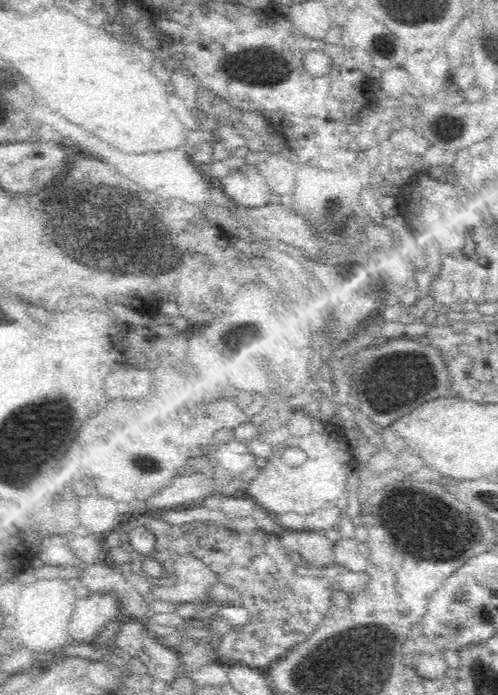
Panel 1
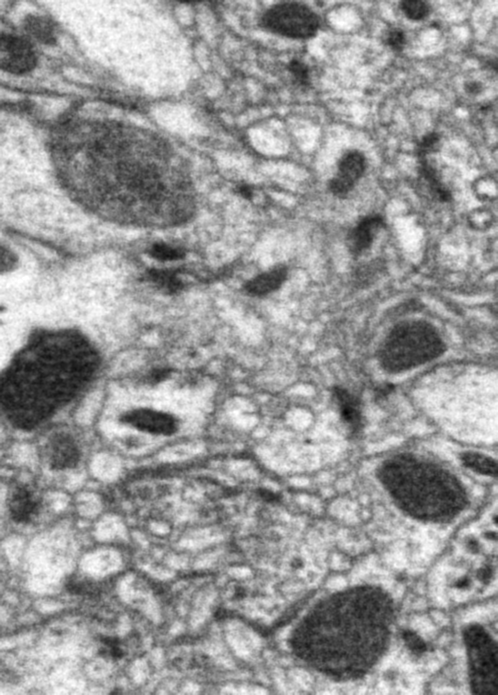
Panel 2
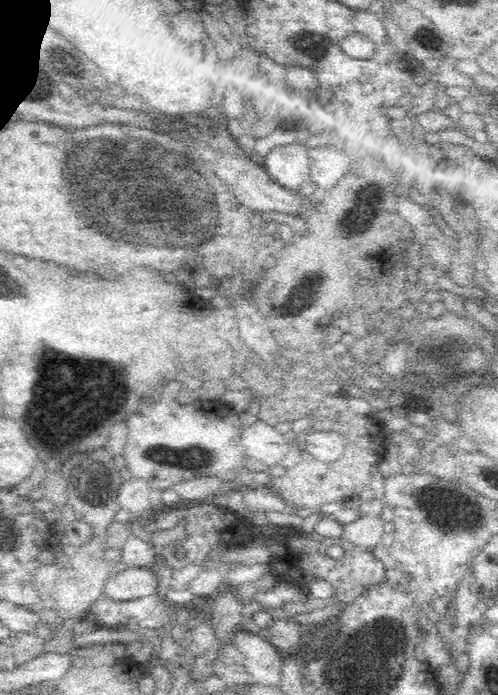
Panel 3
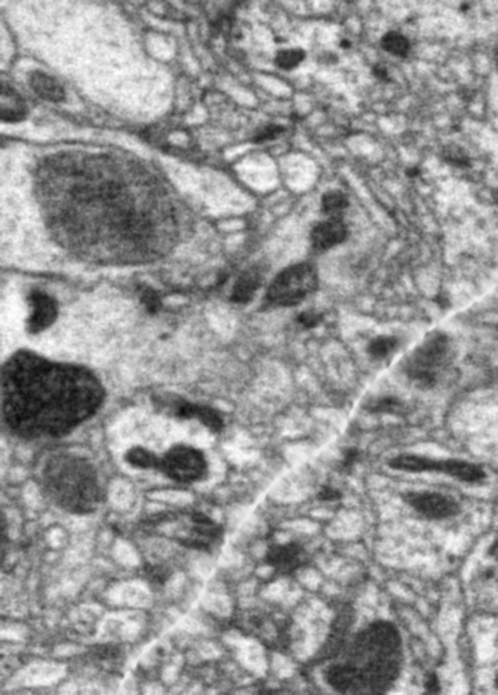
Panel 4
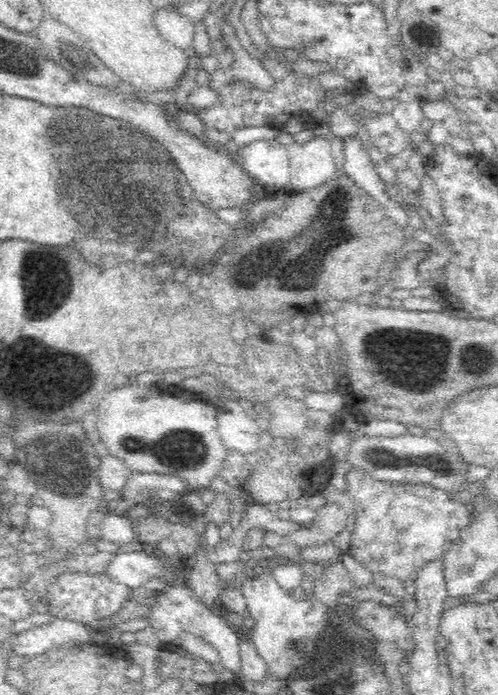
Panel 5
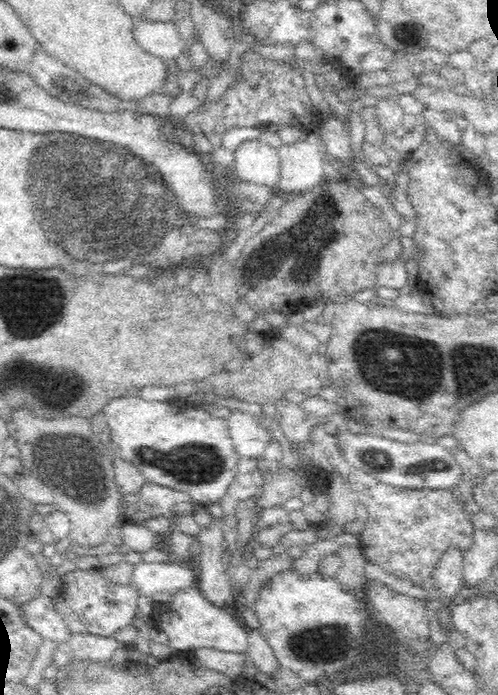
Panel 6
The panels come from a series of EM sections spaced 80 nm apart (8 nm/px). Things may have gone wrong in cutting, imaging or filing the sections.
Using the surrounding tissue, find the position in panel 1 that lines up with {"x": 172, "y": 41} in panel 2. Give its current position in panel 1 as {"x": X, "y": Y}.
{"x": 145, "y": 90}

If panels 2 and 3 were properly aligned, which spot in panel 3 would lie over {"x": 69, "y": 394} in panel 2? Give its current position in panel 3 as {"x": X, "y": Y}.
{"x": 96, "y": 430}

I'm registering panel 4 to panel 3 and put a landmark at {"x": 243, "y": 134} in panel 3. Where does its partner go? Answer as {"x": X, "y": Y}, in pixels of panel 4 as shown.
{"x": 210, "y": 147}

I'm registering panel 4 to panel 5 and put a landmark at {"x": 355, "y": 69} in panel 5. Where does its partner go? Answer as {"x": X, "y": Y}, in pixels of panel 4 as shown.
{"x": 330, "y": 84}

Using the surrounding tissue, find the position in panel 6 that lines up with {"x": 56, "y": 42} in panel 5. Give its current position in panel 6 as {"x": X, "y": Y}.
{"x": 40, "y": 72}

